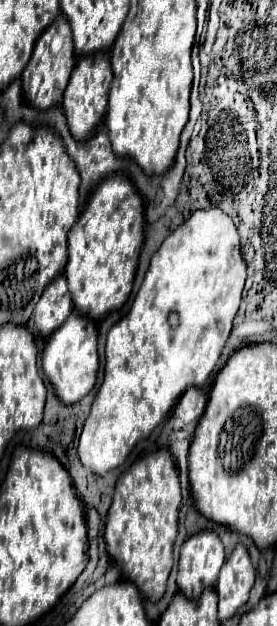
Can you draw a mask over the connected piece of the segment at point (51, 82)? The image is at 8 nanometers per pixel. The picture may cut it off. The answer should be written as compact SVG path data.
M59 16L37 40L33 56L29 60L29 64L25 66L23 74L21 74L21 82L23 82L23 96L25 100L37 108L37 110L47 110L55 104L61 102L65 86L69 82L69 76L73 72L75 66L75 52L73 52L73 36L71 36L71 26L67 22L65 16Z

